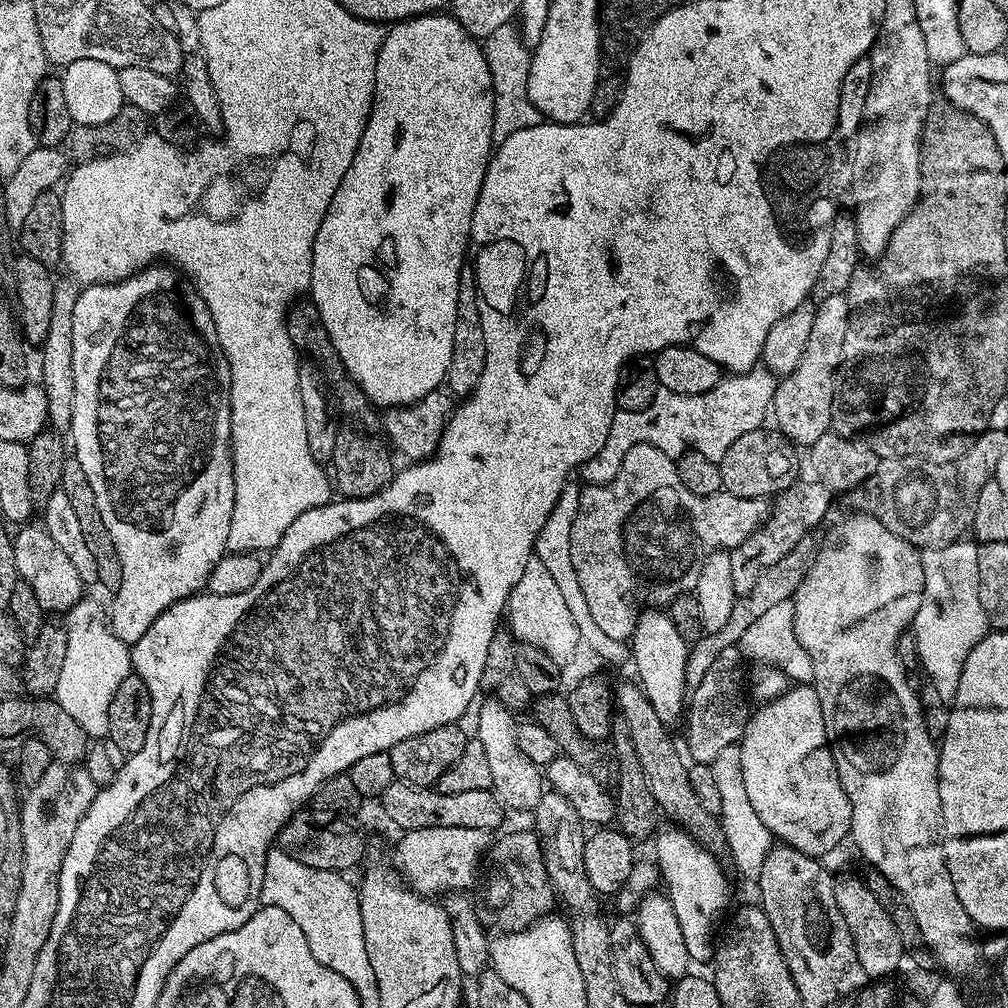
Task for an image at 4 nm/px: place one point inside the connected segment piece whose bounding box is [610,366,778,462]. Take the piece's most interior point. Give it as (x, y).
(710, 423)

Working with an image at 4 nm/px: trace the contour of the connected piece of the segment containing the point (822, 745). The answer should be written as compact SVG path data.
M796 684L789 687L788 691L783 692L776 700L761 703L757 708L760 709L757 712L755 709L749 715L744 736L739 742L740 753L742 754L742 782L746 782L746 795L750 797L750 806L754 806L754 811L758 813L758 818L762 818L762 822L771 830L773 837L779 843L788 844L794 850L798 850L807 856L824 858L827 852L834 851L851 833L852 807L850 806L850 798L846 798L846 790L842 790L842 782L838 778L838 770L832 757L832 749L828 746L828 735L822 718L822 702L818 702L818 694L815 687L807 684Z

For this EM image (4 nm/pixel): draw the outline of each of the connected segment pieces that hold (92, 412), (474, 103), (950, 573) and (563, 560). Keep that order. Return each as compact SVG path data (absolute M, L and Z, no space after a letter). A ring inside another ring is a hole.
M164 262L150 264L141 268L139 272L128 276L125 280L117 280L114 284L90 284L77 295L74 302L74 318L72 319L72 365L74 366L74 406L72 407L72 427L70 437L76 447L74 459L82 466L86 478L90 478L90 487L94 490L94 498L98 498L98 514L102 514L102 522L106 522L106 530L110 530L110 538L114 538L114 546L118 550L118 562L122 562L122 578L120 587L115 589L112 600L112 614L110 610L110 625L113 634L127 646L134 645L146 630L158 619L159 616L172 604L184 600L188 596L195 596L207 585L208 575L214 570L214 566L226 554L228 539L230 538L230 522L234 514L234 470L232 469L232 427L230 426L230 366L224 357L222 346L218 342L218 334L214 330L214 318L210 318L210 310L206 302L196 293L196 287L191 280L185 278L175 267Z
M451 14L413 16L411 20L393 23L385 31L382 50L378 50L372 109L366 122L366 130L358 142L354 162L350 170L346 170L346 178L342 178L338 190L334 190L334 198L330 198L326 218L314 238L310 289L310 300L316 304L322 324L330 336L330 342L334 344L334 350L345 364L346 371L368 396L369 401L376 406L381 404L381 409L413 404L426 394L437 391L445 383L450 354L454 354L454 318L458 314L460 275L466 262L464 251L470 248L474 206L488 169L488 161L494 151L493 126L492 83L484 49Z
M961 538L945 547L926 548L920 552L922 606L918 606L918 614L910 628L915 633L919 667L924 667L925 674L936 687L933 688L935 695L945 702L956 695L970 650L990 631L988 615L982 610L982 598L978 598L978 548L975 541Z
M568 481L560 491L558 502L555 503L554 510L550 512L550 517L543 523L542 530L536 536L535 557L546 566L546 570L554 577L554 582L558 585L566 606L570 609L570 614L574 617L575 625L579 630L579 647L576 648L574 655L566 662L566 665L559 671L559 687L566 692L576 689L587 680L588 672L593 671L594 666L598 665L602 654L610 656L618 662L622 658L623 643L603 634L601 627L598 626L593 616L590 614L589 606L586 604L585 595L582 594L578 578L574 572L573 563L570 562L570 531L573 529L573 522L578 514L580 505L581 487L575 481ZM565 668L565 670L564 670Z

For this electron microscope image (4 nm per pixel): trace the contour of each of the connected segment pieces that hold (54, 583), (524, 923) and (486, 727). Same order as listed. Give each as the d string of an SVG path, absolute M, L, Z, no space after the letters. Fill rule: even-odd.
M42 526L28 527L21 527L17 531L21 532L15 533L12 542L17 577L32 587L34 598L38 598L38 602L45 610L64 614L79 600L85 599L86 586L82 582L78 570L74 570L70 558L66 558L66 554L62 554L58 542L54 542L54 538L50 538L48 531Z
M535 831L508 832L493 843L489 854L489 885L487 903L482 907L485 925L497 924L501 933L520 932L537 920L547 917L558 903L558 895L547 874L547 862L542 840Z
M489 698L480 708L480 713L476 716L475 739L486 746L486 759L490 761L490 778L492 788L497 796L500 797L505 809L516 812L531 813L538 806L539 799L546 791L545 781L542 779L542 772L537 765L526 758L517 750L515 743L508 742L504 748L504 715L506 709L500 700Z

